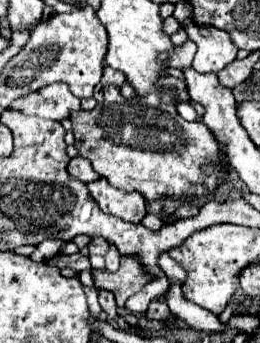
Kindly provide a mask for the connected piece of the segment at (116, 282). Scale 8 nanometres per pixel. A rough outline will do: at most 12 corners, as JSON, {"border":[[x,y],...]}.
{"border":[[123,255],[117,273],[93,269],[99,289],[115,293],[117,307],[153,281],[135,255]]}

